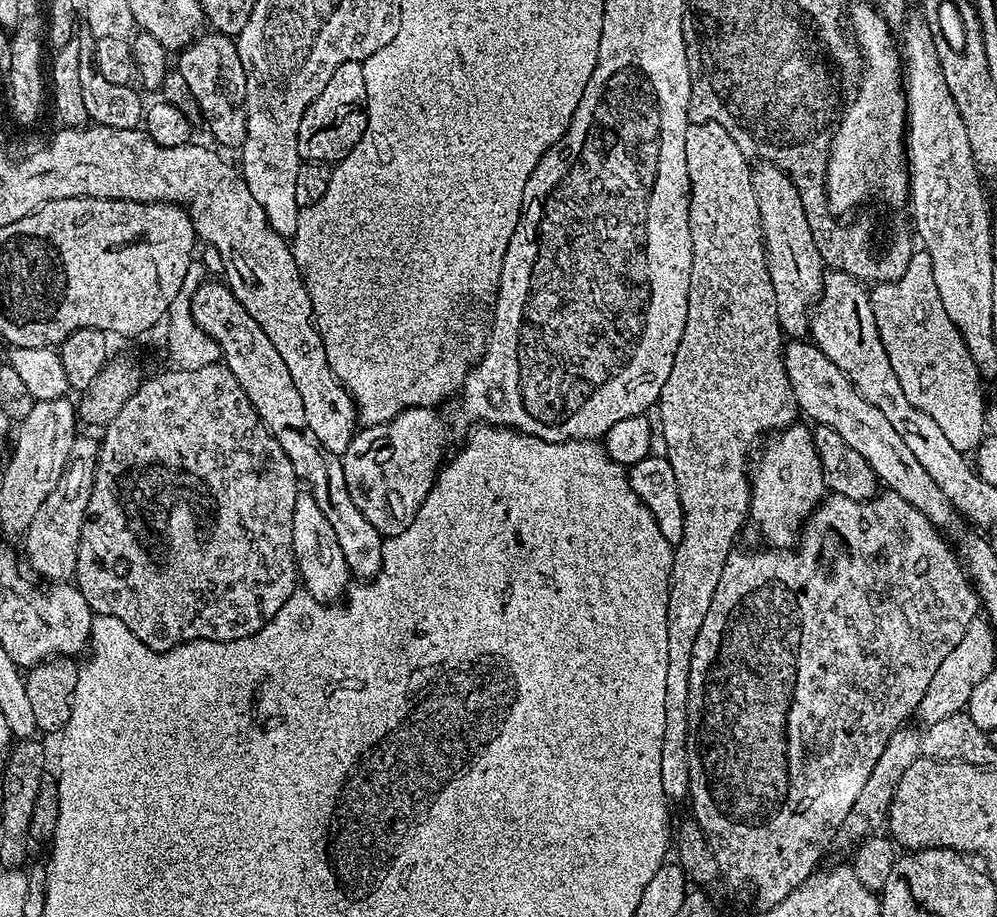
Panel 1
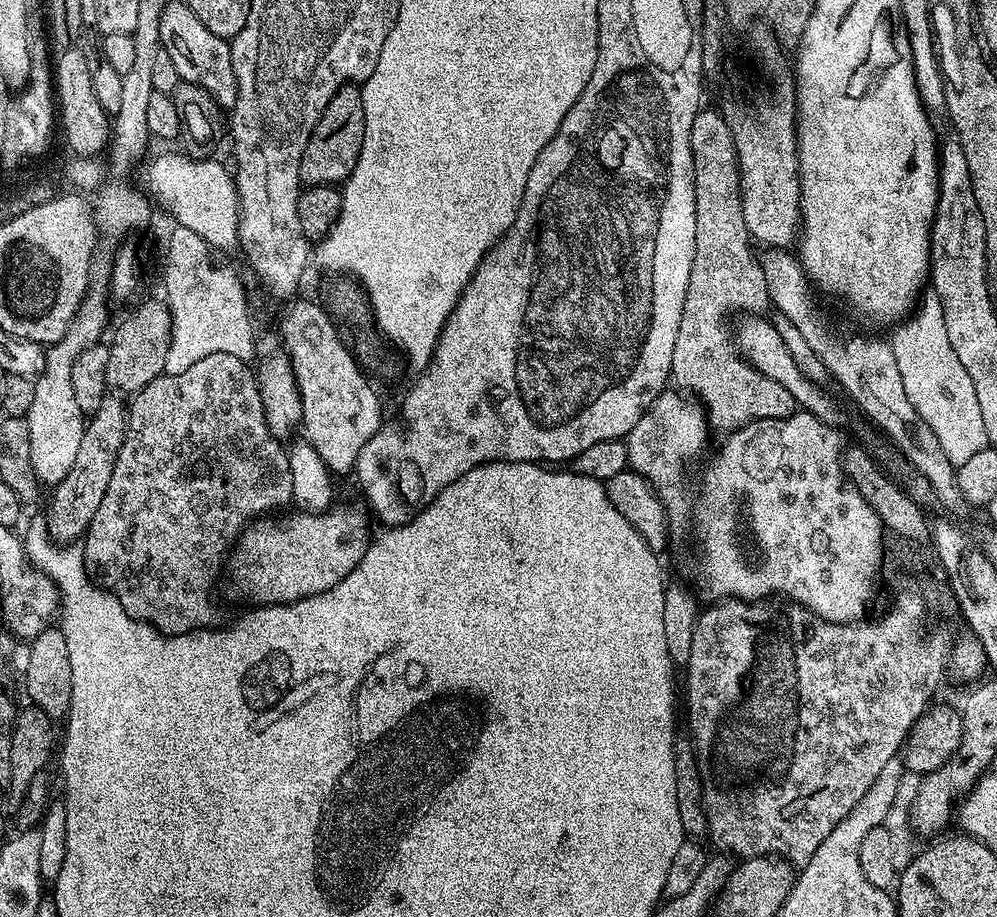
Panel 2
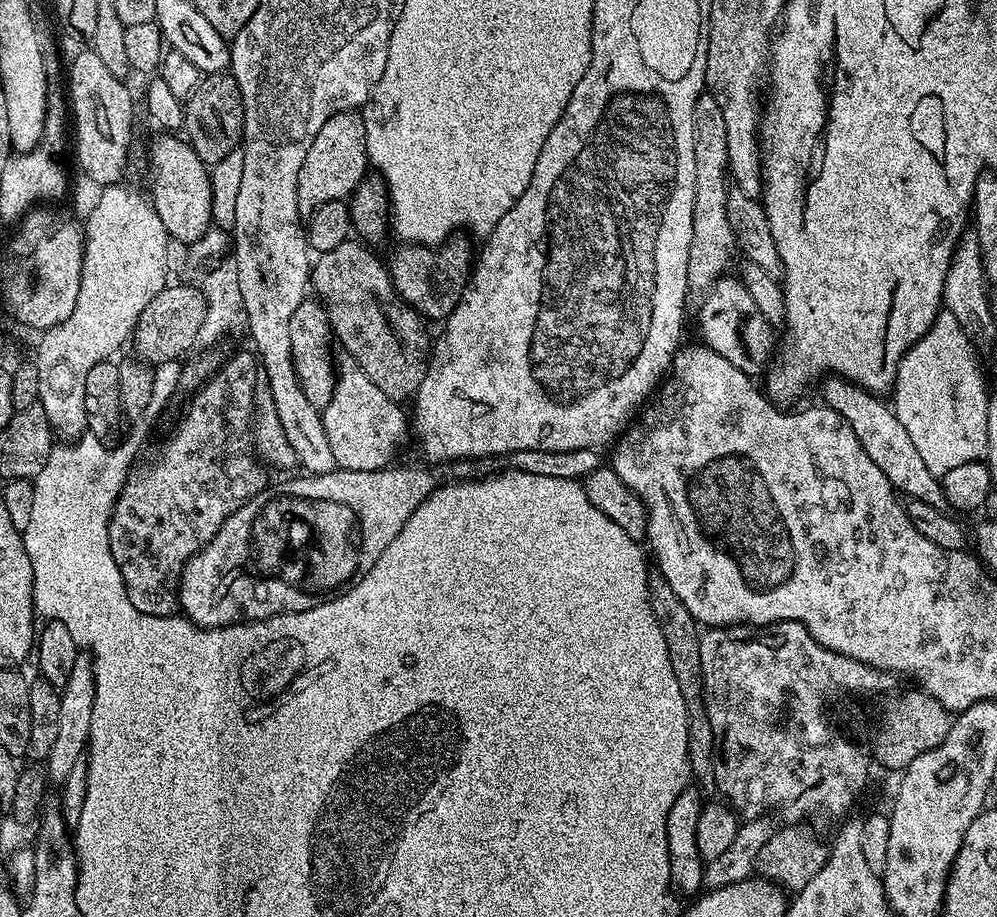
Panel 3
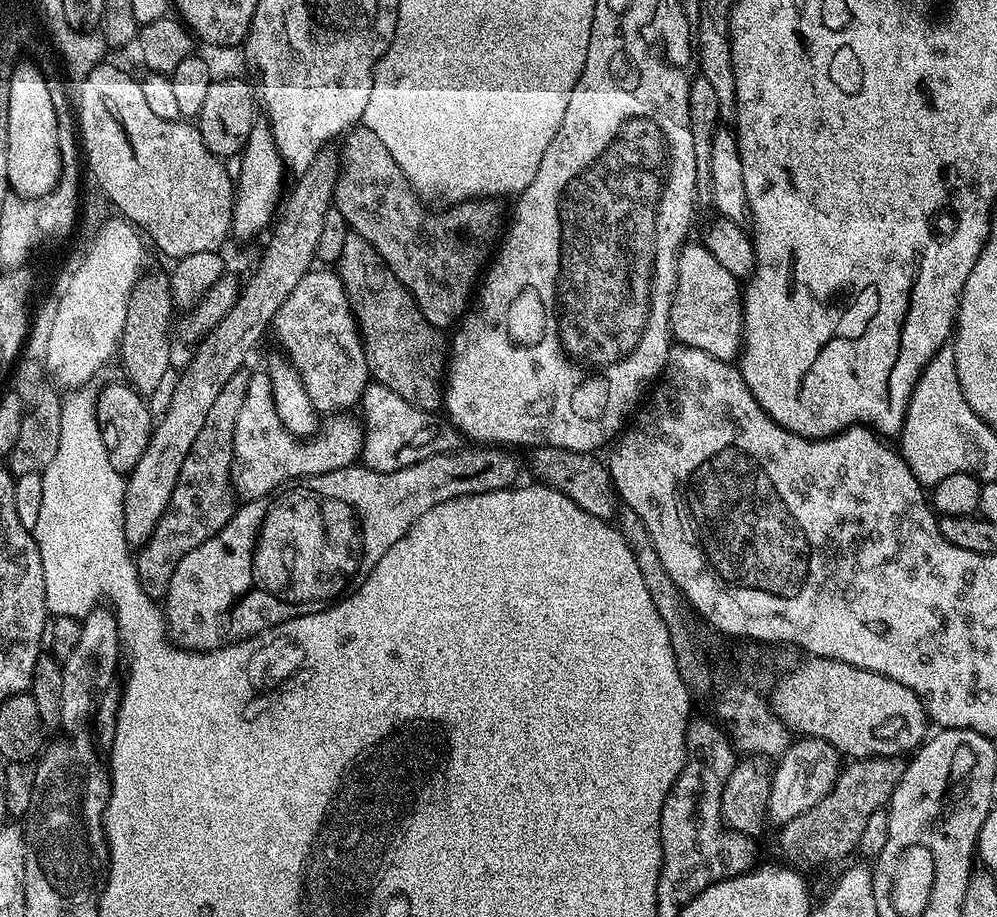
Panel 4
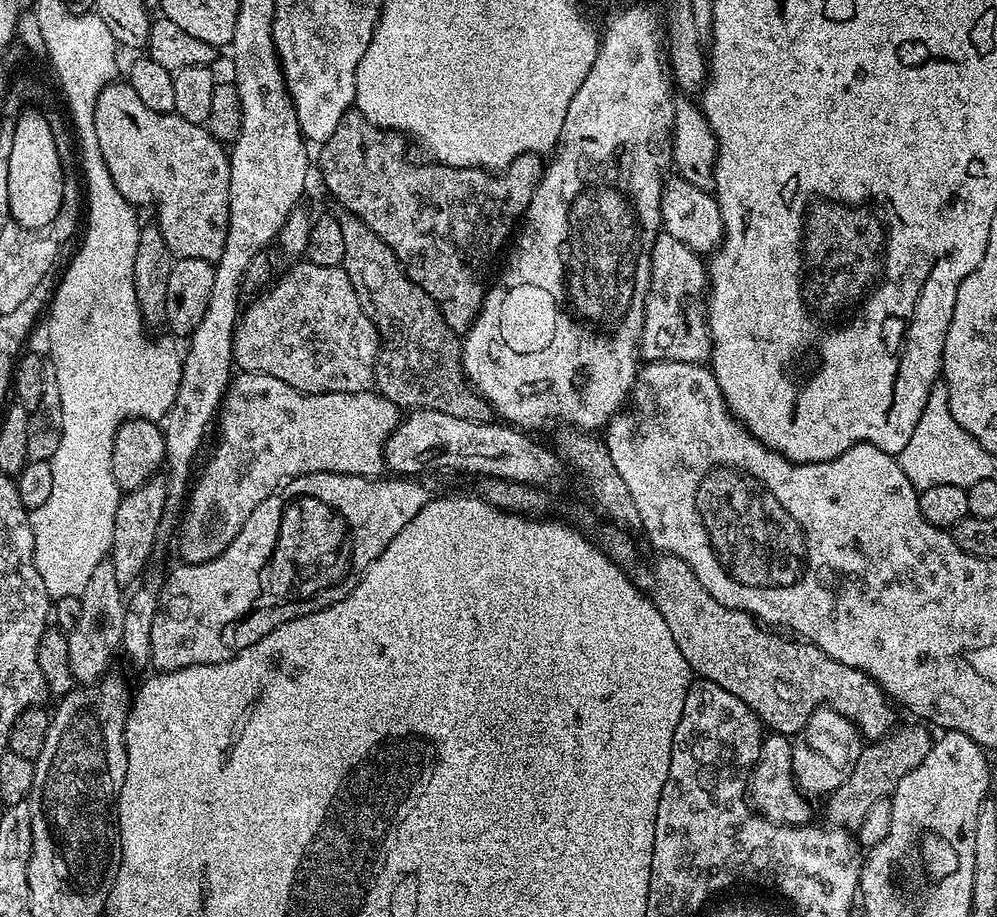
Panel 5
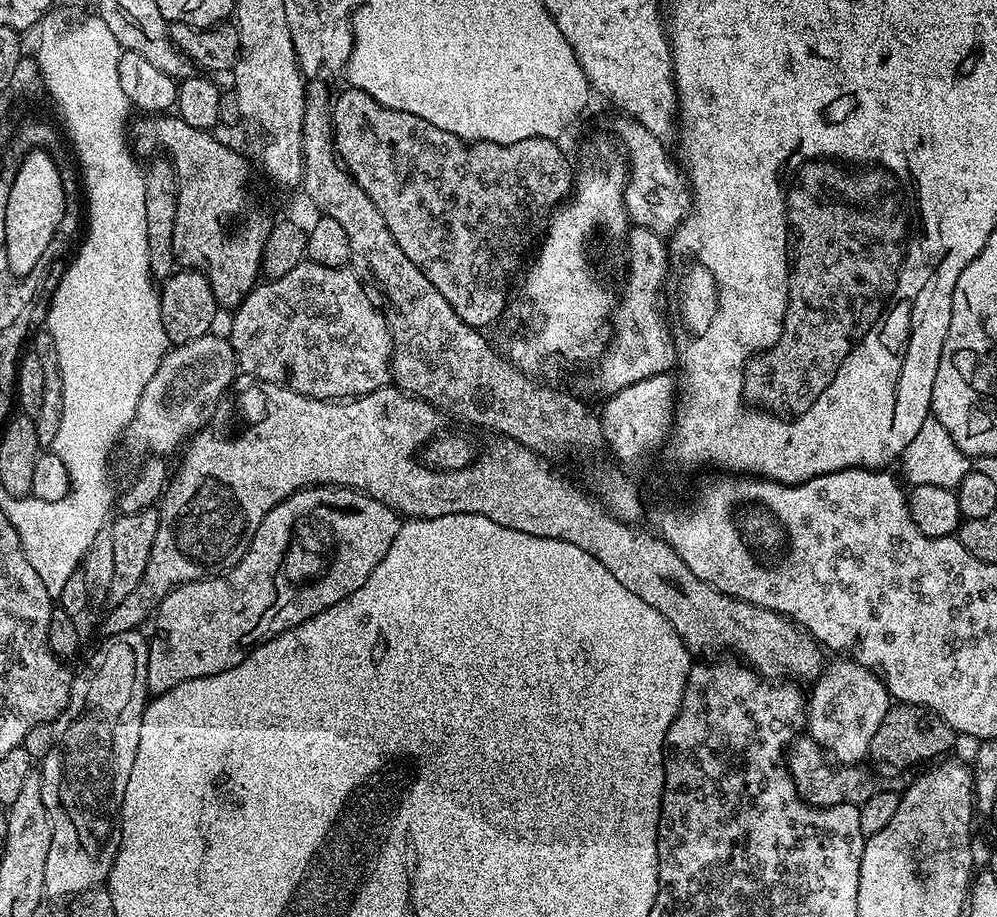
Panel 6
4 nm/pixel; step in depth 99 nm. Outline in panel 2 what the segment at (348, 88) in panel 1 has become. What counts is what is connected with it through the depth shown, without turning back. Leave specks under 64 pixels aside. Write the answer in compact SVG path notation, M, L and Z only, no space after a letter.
M345 86L339 88L330 98L322 118L310 134L306 150L300 159L300 178L305 185L329 186L343 185L358 162L364 141L364 107L360 97L360 88Z

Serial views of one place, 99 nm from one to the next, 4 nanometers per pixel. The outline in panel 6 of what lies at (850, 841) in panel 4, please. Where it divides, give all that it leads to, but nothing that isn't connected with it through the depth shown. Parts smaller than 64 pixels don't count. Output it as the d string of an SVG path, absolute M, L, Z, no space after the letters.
M893 703L882 726L874 733L868 747L868 756L880 764L889 764L892 768L908 768L911 764L920 764L923 760L935 761L944 758L958 741L957 732L941 718L920 707L919 704Z

